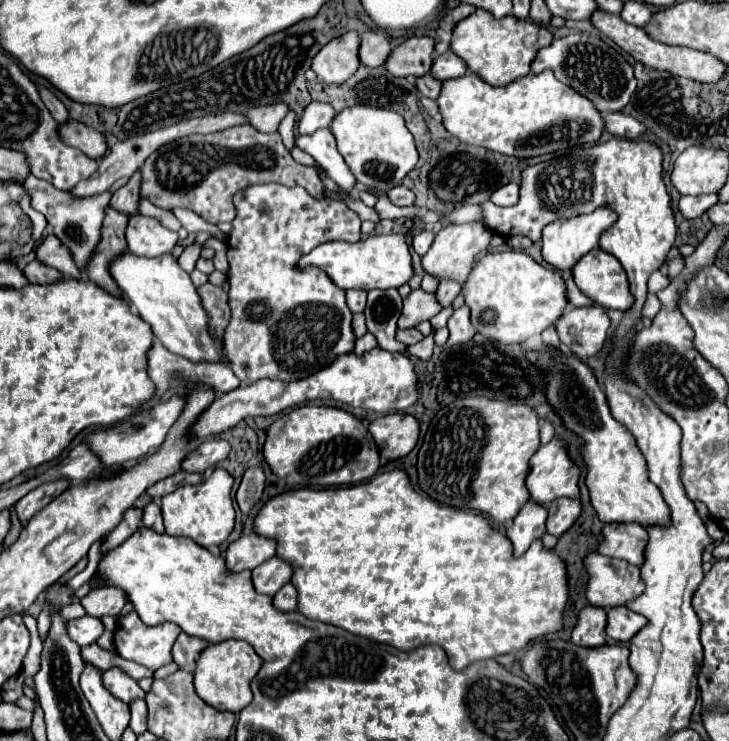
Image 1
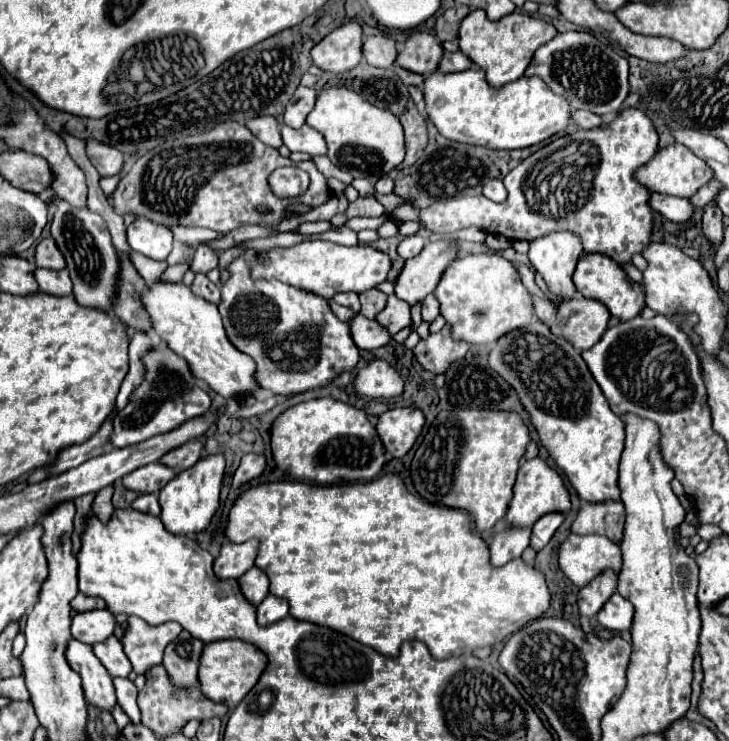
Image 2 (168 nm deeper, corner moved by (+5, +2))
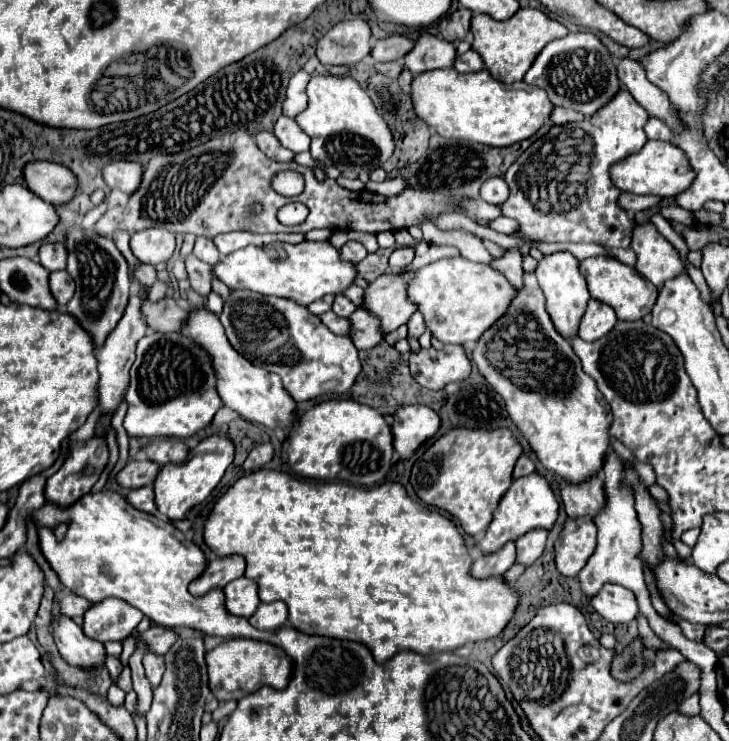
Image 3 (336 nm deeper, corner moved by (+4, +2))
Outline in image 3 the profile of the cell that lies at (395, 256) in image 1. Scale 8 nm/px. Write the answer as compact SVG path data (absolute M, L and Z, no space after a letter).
M302 241L298 245L292 245L292 243L270 243L264 247L248 245L240 251L226 255L220 261L220 265L214 267L214 273L230 289L252 289L262 295L286 297L286 299L294 299L300 305L310 305L312 301L322 299L324 295L336 295L336 293L346 291L348 287L352 287L358 277L358 267L352 261L342 261L340 251L330 241Z

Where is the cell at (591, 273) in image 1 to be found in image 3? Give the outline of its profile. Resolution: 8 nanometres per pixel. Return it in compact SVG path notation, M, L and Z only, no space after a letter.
M588 257L580 261L580 271L588 283L590 297L610 305L620 321L642 319L646 313L652 311L652 305L656 303L658 297L656 287L644 277L640 277L640 273L634 267L628 267L614 257Z

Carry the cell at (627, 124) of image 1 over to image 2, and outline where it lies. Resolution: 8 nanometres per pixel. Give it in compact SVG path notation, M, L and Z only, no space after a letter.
M573 111L571 113L571 123L575 127L581 127L581 129L595 129L599 127L603 121L599 115L595 113L587 113L587 111Z

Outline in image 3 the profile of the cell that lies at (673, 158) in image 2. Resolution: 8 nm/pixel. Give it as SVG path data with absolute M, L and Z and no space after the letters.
M648 141L648 145L640 149L640 153L612 167L612 179L614 179L614 185L622 191L636 193L636 195L658 195L658 197L670 199L684 193L688 185L692 185L692 181L696 179L696 173L686 153L680 147L668 141Z

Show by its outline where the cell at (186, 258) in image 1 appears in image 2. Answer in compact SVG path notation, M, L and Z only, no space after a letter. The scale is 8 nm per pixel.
M179 263L179 265L175 265L175 267L167 267L165 273L163 273L163 277L161 277L161 281L179 283L179 281L183 279L183 273L185 273L187 269L189 269L189 265L185 265L185 263Z

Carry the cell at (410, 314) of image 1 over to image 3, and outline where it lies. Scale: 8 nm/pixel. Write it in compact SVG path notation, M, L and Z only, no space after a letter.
M356 309L350 315L352 321L352 341L358 349L372 349L384 339L384 331L380 327L380 317L372 317L366 309Z

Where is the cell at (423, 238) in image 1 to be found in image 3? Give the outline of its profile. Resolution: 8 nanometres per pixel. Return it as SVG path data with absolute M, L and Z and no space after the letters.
M396 247L390 255L390 269L404 269L414 259L414 247Z

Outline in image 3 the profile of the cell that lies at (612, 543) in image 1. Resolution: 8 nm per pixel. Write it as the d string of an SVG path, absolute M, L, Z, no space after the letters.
M600 473L592 477L586 483L572 485L562 481L560 483L560 495L564 501L564 509L568 517L578 519L578 517L596 517L604 505L606 505L606 493L604 493L604 477Z

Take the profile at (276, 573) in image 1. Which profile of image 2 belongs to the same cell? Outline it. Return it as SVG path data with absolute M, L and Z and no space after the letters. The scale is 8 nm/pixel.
M249 569L243 577L237 579L243 595L247 601L251 601L251 605L259 605L263 601L263 597L267 597L269 593L269 579L261 569Z

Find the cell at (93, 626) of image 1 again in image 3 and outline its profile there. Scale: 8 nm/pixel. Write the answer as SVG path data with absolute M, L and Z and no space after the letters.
M110 599L110 601L92 605L84 613L82 631L86 637L96 639L100 643L122 641L134 631L140 619L142 619L142 613L136 607L128 605L126 601Z

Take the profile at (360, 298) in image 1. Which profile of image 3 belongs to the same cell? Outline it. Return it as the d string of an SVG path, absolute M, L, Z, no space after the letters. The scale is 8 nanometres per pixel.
M336 295L336 299L334 299L334 307L332 307L332 311L336 313L336 315L340 315L340 317L350 317L354 311L356 311L356 305L346 297L346 295Z

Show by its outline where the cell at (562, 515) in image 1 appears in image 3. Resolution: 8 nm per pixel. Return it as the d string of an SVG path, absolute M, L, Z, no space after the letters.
M532 529L532 533L524 533L524 537L516 541L516 547L518 547L516 561L522 565L532 565L544 553L546 537L548 537L546 529Z

